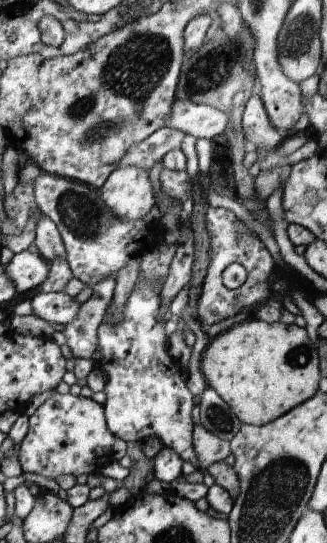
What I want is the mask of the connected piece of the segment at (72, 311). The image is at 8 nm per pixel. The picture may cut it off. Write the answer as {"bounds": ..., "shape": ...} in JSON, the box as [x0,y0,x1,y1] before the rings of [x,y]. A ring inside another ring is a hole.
{"bounds":[32,291,81,325],"shape":[[[40,291],[32,300],[32,308],[36,316],[54,322],[67,325],[72,322],[78,314],[81,304],[75,297],[60,292],[43,293]]]}

